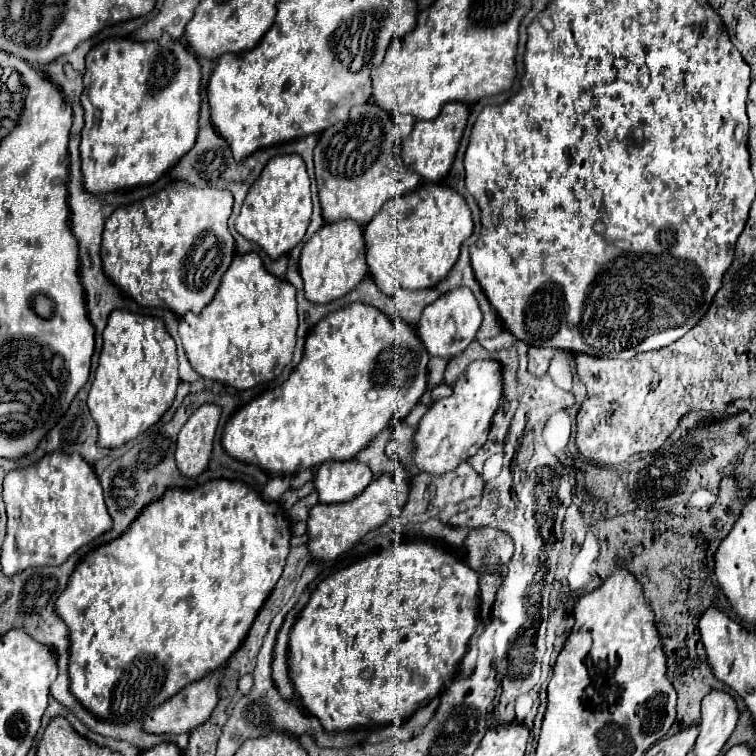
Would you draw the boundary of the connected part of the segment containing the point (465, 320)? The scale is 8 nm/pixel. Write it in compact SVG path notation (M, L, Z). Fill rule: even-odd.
M455 288L453 292L447 292L445 296L437 298L433 304L425 306L417 322L417 336L421 338L421 342L425 344L431 356L449 360L453 356L459 356L475 340L475 334L481 326L481 318L483 314L479 310L473 292L469 292L469 288Z

